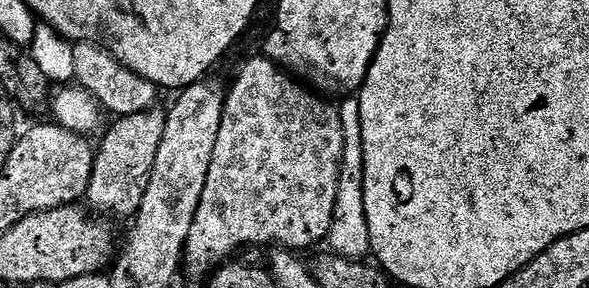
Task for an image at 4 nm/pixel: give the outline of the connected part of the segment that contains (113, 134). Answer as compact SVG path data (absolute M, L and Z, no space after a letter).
M153 108L146 112L131 114L125 118L117 117L116 122L108 131L103 131L104 139L100 146L95 147L96 159L94 160L94 172L90 176L86 202L89 207L93 206L95 213L100 216L113 214L116 218L135 219L140 212L142 196L146 196L146 188L150 184L150 175L154 172L154 160L158 160L158 148L162 144L162 132L166 132L167 113L163 109Z

